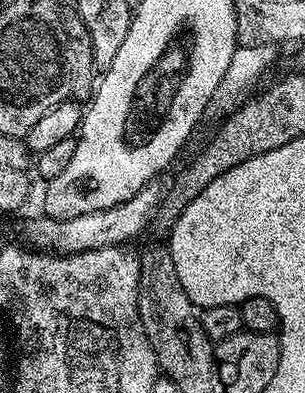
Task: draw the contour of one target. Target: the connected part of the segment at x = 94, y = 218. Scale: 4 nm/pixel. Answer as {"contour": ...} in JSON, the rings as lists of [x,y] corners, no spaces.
{"contour":[[[160,178],[152,179],[135,197],[115,205],[111,209],[103,209],[95,213],[87,213],[74,219],[29,219],[25,223],[24,242],[33,249],[44,249],[59,255],[74,255],[79,251],[90,251],[99,247],[116,247],[128,244],[128,239],[150,230],[155,213],[165,199],[166,184]]]}

